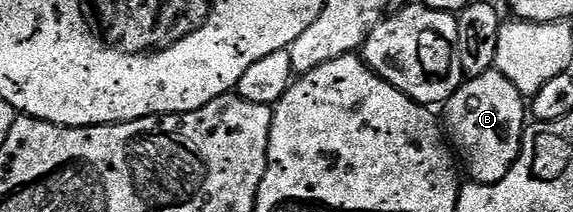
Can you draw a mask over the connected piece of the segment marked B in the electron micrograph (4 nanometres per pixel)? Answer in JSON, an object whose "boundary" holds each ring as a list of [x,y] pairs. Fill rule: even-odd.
{"boundary":[[[496,69],[468,78],[443,106],[443,125],[474,184],[494,185],[507,175],[521,153],[527,105],[513,83]],[[462,157],[462,158],[461,158]],[[464,161],[465,165],[464,165]]]}

